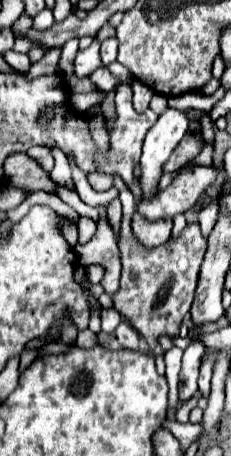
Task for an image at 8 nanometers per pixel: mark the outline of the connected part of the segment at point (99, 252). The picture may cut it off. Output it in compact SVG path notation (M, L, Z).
M97 206L97 212L99 212L99 222L95 236L87 244L77 244L73 248L77 252L81 266L85 266L85 262L95 262L105 268L105 278L101 280L101 286L109 296L113 296L119 290L119 276L121 276L119 248L115 234L107 224L107 206Z

